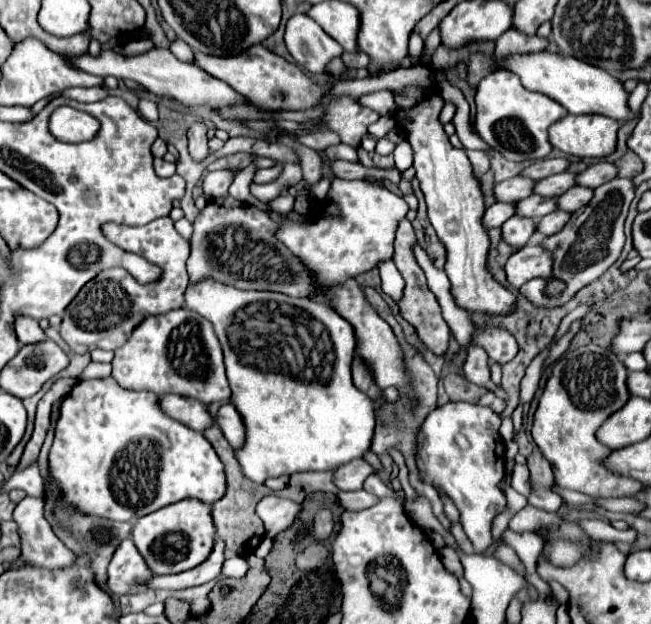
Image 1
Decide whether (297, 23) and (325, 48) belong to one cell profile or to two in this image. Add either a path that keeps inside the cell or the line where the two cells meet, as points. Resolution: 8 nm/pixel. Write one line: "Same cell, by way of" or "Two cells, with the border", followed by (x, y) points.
Same cell, by way of (312, 27), (326, 42)

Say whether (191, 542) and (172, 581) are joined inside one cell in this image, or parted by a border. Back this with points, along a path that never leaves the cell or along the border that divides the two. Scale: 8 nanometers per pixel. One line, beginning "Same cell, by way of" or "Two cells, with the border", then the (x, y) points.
Two cells, with the border (156, 576), (177, 574), (194, 569), (203, 561), (206, 561), (214, 551), (216, 538)

